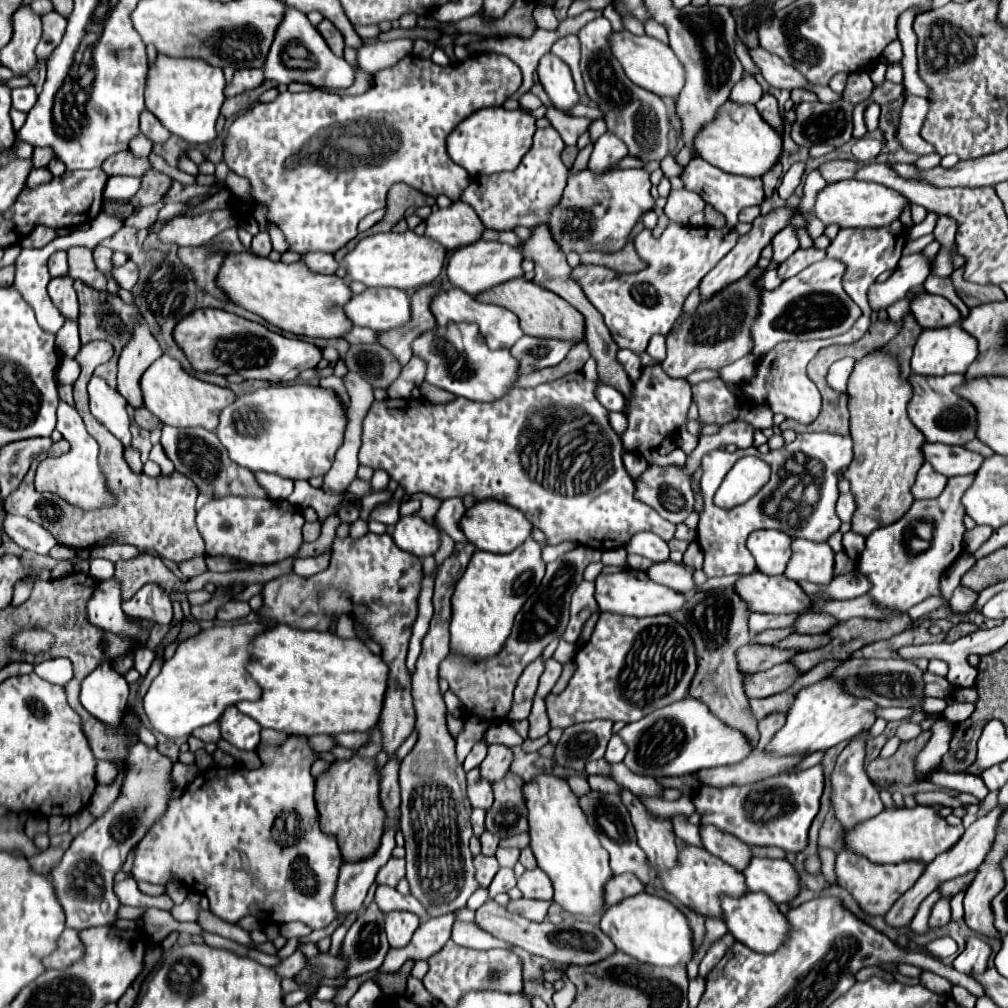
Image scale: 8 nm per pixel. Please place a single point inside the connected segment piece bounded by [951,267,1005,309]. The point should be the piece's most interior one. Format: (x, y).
(972, 294)

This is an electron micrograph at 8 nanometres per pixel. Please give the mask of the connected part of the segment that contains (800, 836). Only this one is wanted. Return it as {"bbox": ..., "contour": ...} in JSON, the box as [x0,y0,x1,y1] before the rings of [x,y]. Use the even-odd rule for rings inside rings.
{"bbox":[693,765,825,853],"contour":[[[815,765],[791,775],[769,777],[759,783],[727,789],[701,787],[693,803],[701,813],[703,825],[715,825],[739,837],[747,845],[775,845],[787,853],[799,853],[807,847],[807,831],[819,811],[819,801],[825,787],[823,765]]]}

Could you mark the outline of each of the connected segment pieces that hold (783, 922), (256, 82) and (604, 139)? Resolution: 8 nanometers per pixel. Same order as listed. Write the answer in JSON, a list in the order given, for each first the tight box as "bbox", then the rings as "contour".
[{"bbox":[721,891,787,953],"contour":[[[747,891],[741,897],[721,895],[721,909],[723,909],[723,919],[725,919],[725,925],[727,925],[729,933],[737,941],[741,941],[743,945],[751,947],[753,951],[773,953],[783,943],[783,937],[787,937],[787,919],[785,919],[785,915],[761,891],[759,893]]]},{"bbox":[225,69,263,97],"contour":[[[243,69],[243,71],[235,71],[233,81],[225,87],[227,97],[239,95],[239,93],[247,93],[251,89],[257,89],[263,83],[263,69]]]},{"bbox":[589,133,627,173],"contour":[[[603,133],[595,141],[595,149],[589,159],[589,169],[595,173],[605,173],[613,163],[623,159],[627,155],[627,145],[615,137],[615,133]]]}]

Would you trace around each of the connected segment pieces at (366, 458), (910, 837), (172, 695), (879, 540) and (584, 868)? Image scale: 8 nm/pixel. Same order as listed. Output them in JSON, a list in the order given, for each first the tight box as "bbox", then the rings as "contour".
[{"bbox":[359,373,675,551],"contour":[[[569,373],[531,389],[515,387],[503,401],[493,403],[477,403],[465,397],[441,405],[425,397],[375,401],[363,419],[359,463],[373,469],[383,467],[409,495],[423,491],[439,499],[449,499],[471,493],[477,501],[497,497],[497,501],[523,511],[547,535],[549,545],[577,541],[599,551],[609,551],[623,547],[631,533],[639,529],[653,531],[671,541],[675,525],[633,497],[635,485],[623,465],[621,439],[611,429],[607,411],[595,397],[595,389],[597,381],[589,381],[583,373]]]},{"bbox":[845,805,963,863],"contour":[[[917,805],[913,809],[887,809],[859,825],[859,829],[845,833],[847,845],[855,853],[863,853],[869,861],[875,863],[903,863],[903,861],[921,861],[931,863],[939,853],[951,849],[963,835],[963,827],[949,825],[933,807]]]},{"bbox":[145,623,265,739],"contour":[[[245,623],[245,625],[225,625],[225,627],[211,627],[203,629],[199,635],[179,643],[175,655],[163,663],[161,673],[153,679],[147,695],[145,695],[145,713],[151,719],[151,727],[165,735],[167,739],[179,739],[179,737],[191,737],[191,733],[197,727],[209,725],[217,721],[223,711],[239,701],[255,701],[261,697],[259,685],[253,681],[253,677],[247,673],[247,661],[249,661],[249,643],[251,639],[261,633],[265,625],[261,623]]]},{"bbox":[857,475,973,613],"contour":[[[973,475],[951,477],[939,497],[915,501],[909,513],[899,521],[881,527],[867,537],[857,569],[871,583],[867,595],[881,611],[907,613],[913,605],[929,597],[941,597],[941,577],[963,553],[965,509],[961,505],[961,495],[971,481]]]},{"bbox":[523,775,613,917],"contour":[[[539,775],[527,783],[523,791],[527,793],[531,849],[537,857],[537,865],[553,883],[553,901],[571,915],[601,917],[607,911],[605,885],[613,877],[613,871],[609,867],[609,855],[579,809],[577,795],[569,789],[567,781],[555,775]]]}]

